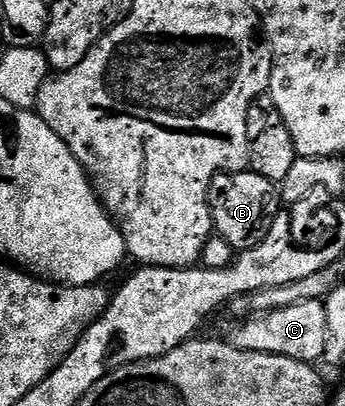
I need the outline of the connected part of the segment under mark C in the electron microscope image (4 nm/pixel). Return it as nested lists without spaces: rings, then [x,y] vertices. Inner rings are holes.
[[[324,302],[290,304],[290,308],[278,308],[269,314],[249,317],[230,335],[233,346],[250,352],[270,352],[274,356],[290,356],[313,364],[319,363],[326,352],[328,324]]]

